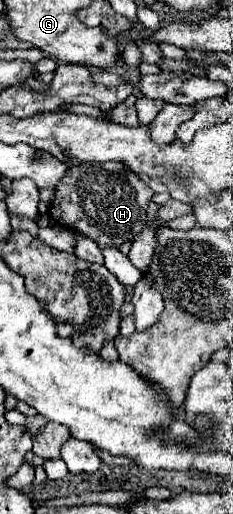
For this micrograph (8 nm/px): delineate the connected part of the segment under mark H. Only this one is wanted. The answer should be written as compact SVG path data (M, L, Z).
M122 162L76 164L64 174L62 182L58 182L48 216L54 226L70 228L94 240L100 248L120 248L124 242L132 242L134 236L144 230L148 220L146 210L152 196L154 192L140 180L140 176Z

